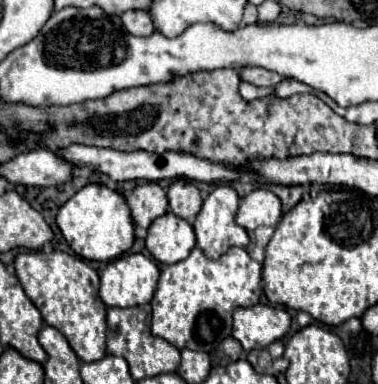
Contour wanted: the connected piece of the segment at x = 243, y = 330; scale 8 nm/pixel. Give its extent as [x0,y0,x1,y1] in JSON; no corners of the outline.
[232,305,290,351]

